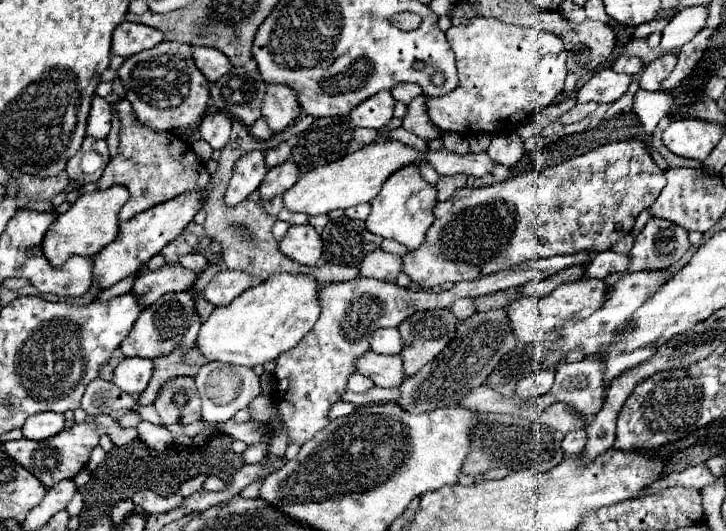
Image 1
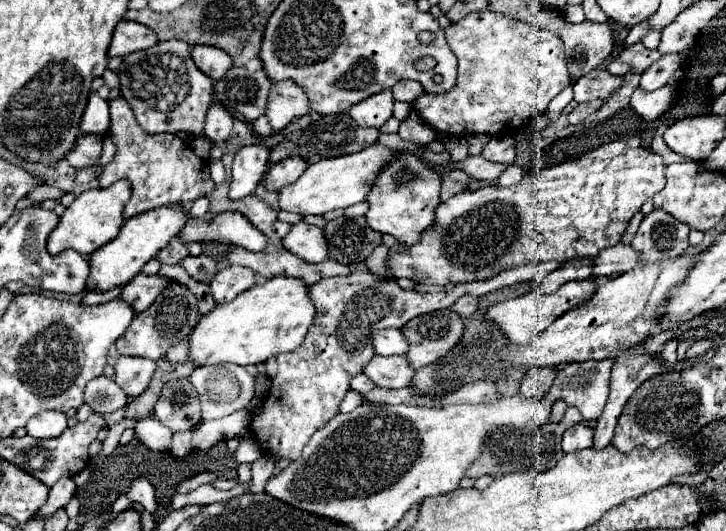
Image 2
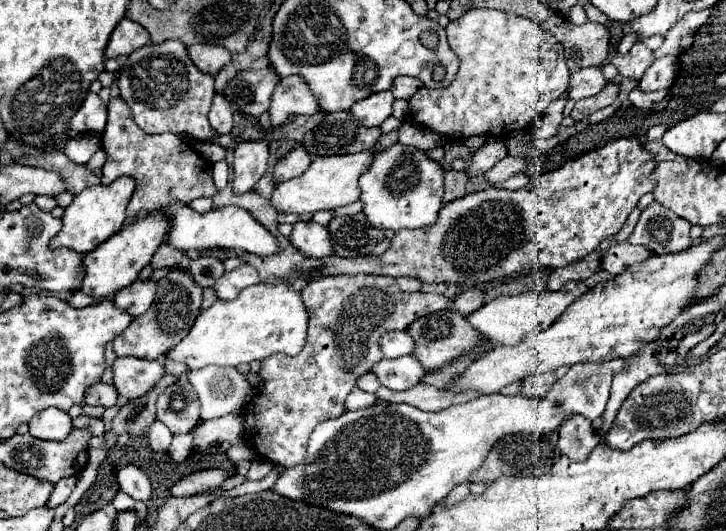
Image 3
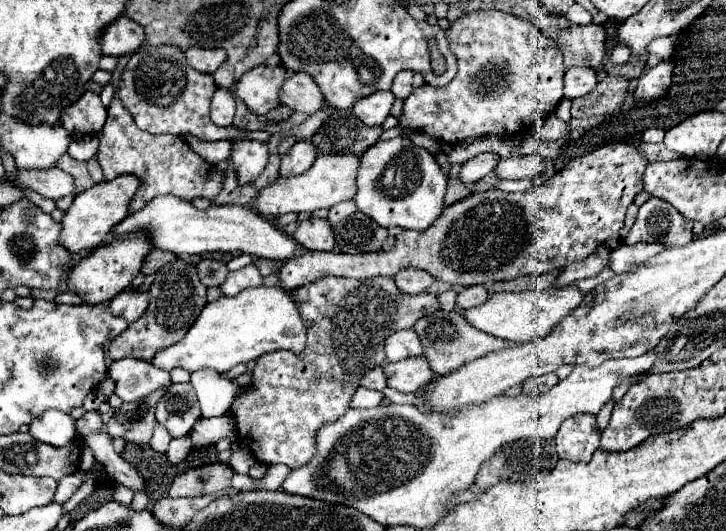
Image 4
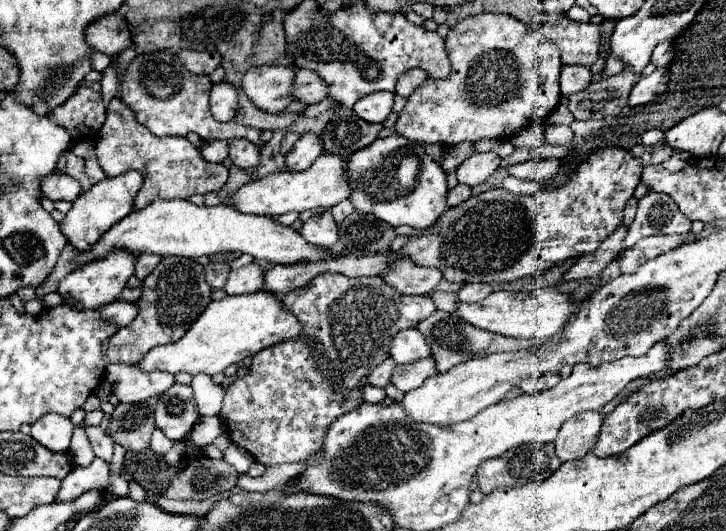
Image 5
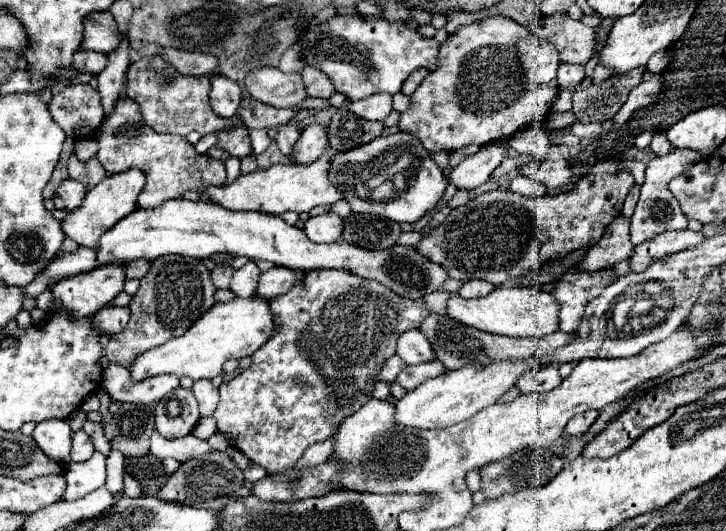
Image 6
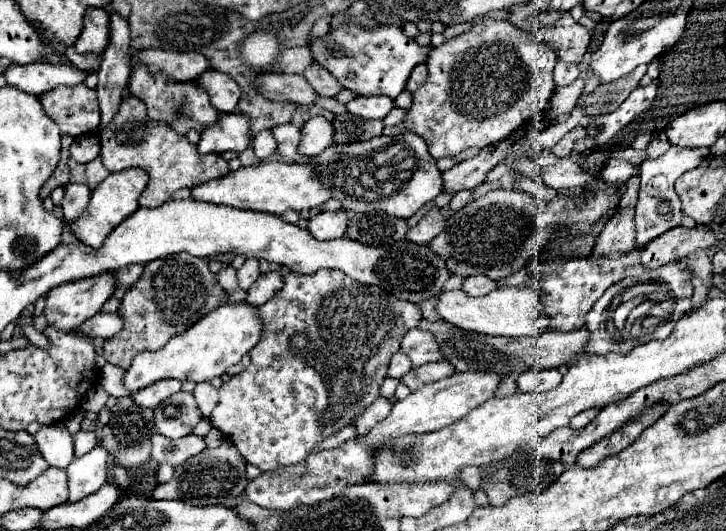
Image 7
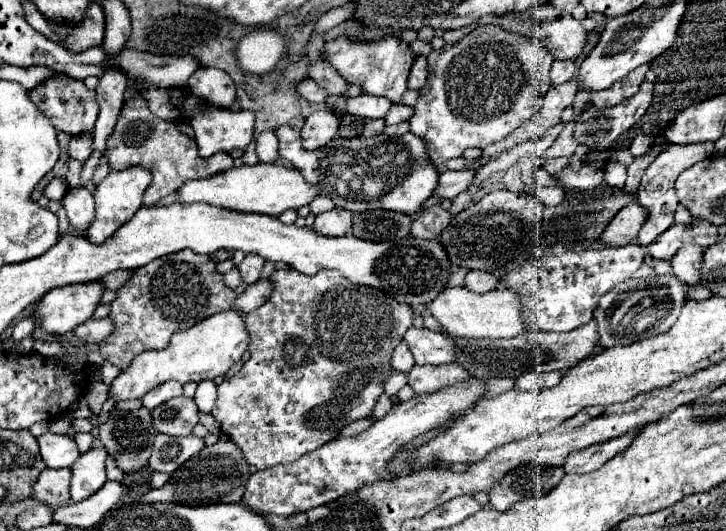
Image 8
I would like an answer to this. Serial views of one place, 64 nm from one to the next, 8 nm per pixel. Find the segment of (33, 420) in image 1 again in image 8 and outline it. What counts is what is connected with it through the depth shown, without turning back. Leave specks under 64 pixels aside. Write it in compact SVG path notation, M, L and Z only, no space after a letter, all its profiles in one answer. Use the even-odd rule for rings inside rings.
M44 432L38 438L42 460L48 468L70 468L74 460L80 456L76 442L68 434Z

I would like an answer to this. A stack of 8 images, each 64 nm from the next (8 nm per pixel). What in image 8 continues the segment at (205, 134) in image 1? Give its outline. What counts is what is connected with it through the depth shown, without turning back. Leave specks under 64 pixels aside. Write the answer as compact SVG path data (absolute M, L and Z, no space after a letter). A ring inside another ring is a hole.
M200 68L188 80L188 92L208 100L212 106L232 108L236 100L236 84L232 78L218 68Z

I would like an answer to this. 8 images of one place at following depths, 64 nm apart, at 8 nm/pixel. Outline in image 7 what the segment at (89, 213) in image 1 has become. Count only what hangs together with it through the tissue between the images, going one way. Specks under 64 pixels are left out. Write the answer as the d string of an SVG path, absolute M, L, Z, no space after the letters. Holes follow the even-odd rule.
M130 168L124 172L116 172L110 174L104 182L100 182L92 194L90 194L90 204L88 204L88 212L84 212L84 216L80 216L78 222L68 222L66 228L82 242L88 244L92 248L100 248L104 238L124 220L128 218L132 212L136 212L138 208L138 198L144 192L148 184L148 174L142 168Z

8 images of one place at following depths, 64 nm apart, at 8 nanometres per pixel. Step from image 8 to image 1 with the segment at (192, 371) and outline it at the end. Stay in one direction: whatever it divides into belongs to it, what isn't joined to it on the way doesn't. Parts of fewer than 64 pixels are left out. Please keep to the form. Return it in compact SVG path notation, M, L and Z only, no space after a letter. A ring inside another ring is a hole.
M276 274L268 280L260 282L258 286L248 288L242 292L230 306L220 306L212 312L212 316L202 324L198 334L198 348L208 360L220 360L230 364L242 364L242 366L256 366L266 364L270 360L276 360L282 352L294 348L316 324L322 308L318 298L320 284L310 274Z

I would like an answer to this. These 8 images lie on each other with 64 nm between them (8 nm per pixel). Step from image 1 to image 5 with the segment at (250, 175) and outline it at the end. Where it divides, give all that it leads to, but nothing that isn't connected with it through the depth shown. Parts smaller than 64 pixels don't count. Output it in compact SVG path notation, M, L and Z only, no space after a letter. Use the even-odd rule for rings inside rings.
M244 138L228 140L230 144L230 160L240 170L254 170L260 164L260 148Z

